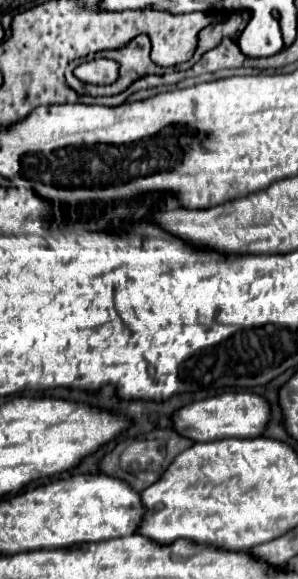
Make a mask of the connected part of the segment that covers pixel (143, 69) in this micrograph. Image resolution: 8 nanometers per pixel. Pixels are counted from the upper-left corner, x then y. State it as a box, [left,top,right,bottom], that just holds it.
[66,34,164,96]

